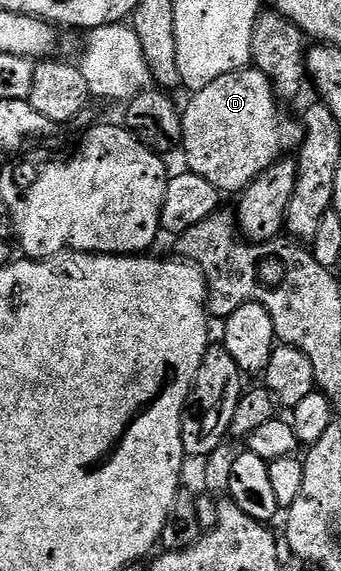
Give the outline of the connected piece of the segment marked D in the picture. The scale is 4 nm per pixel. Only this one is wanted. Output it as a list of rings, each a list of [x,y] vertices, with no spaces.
[[[254,67],[238,69],[236,73],[221,75],[221,79],[213,79],[205,88],[198,90],[195,97],[182,110],[183,139],[181,153],[187,156],[186,168],[192,173],[201,175],[213,187],[224,194],[238,194],[246,189],[247,184],[261,171],[265,171],[274,161],[280,160],[283,153],[283,117],[279,114],[280,102],[275,96],[270,78]]]

